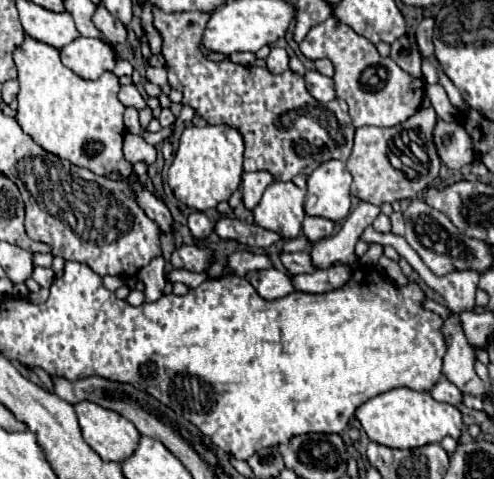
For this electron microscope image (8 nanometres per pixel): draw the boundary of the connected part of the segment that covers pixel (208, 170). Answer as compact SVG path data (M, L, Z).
M227 125L187 127L181 135L177 155L169 167L169 187L175 197L191 209L207 211L227 201L241 185L243 175L243 137Z

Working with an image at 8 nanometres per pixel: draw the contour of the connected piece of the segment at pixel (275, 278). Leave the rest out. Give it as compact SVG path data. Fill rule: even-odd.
M263 269L263 271L251 271L247 273L245 277L255 289L257 293L267 299L267 301L273 301L273 299L279 299L279 297L285 297L293 291L293 285L291 285L291 279L287 273L281 273L277 269Z

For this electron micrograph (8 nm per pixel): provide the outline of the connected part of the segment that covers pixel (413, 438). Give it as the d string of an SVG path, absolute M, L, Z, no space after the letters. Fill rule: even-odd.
M399 387L387 393L381 393L361 407L357 407L355 417L359 419L361 427L365 429L367 437L379 445L395 447L395 449L415 449L427 443L439 443L445 435L459 439L461 435L461 413L457 407L435 401L429 393L419 393L415 389Z

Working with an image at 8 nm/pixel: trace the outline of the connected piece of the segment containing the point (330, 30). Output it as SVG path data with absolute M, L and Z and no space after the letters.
M329 17L321 25L313 27L301 41L301 53L313 61L331 59L335 65L335 91L337 97L347 101L349 115L355 127L375 125L393 127L413 117L419 111L425 95L425 83L405 73L391 57L381 57L371 41L357 35L351 27Z

